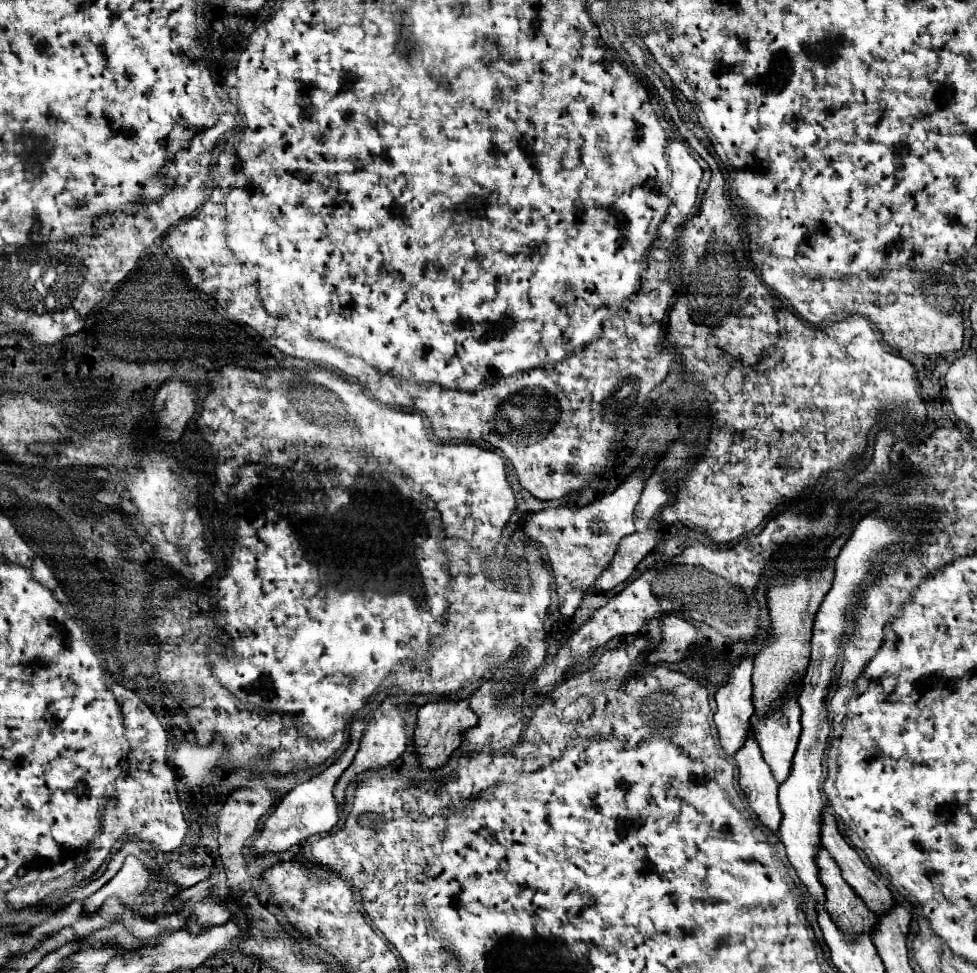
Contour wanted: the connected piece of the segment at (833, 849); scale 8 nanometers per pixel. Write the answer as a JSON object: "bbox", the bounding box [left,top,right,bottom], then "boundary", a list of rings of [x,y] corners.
{"bbox":[822,811,894,915],"boundary":[[[824,811],[822,815],[822,845],[840,867],[844,881],[854,889],[856,895],[860,895],[860,899],[864,899],[866,907],[872,913],[880,915],[880,911],[888,911],[888,907],[894,907],[894,897],[888,887],[860,859],[856,849],[844,841],[834,815],[830,815],[828,811]]]}

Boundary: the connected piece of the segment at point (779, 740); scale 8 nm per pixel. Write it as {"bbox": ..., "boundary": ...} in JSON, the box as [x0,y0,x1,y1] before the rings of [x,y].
{"bbox":[750,699,802,783],"boundary":[[[786,699],[778,711],[772,711],[764,717],[752,717],[750,725],[760,751],[774,773],[774,779],[782,783],[792,767],[802,731],[798,699]]]}

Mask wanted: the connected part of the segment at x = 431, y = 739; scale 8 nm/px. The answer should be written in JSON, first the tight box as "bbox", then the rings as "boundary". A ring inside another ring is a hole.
{"bbox":[414,701,478,771],"boundary":[[[438,701],[438,703],[426,703],[418,709],[418,725],[414,731],[414,747],[418,765],[422,771],[434,771],[448,763],[454,749],[460,747],[464,731],[474,727],[478,723],[478,717],[470,711],[468,701]]]}

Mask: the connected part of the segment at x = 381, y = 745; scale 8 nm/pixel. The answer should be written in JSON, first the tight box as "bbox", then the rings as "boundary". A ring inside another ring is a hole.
{"bbox":[336,699,406,811],"boundary":[[[386,699],[372,715],[372,719],[368,721],[368,727],[364,729],[364,735],[360,739],[360,747],[358,747],[358,753],[352,761],[352,765],[342,773],[340,781],[336,783],[336,803],[338,803],[338,811],[342,811],[344,803],[346,803],[346,787],[362,773],[366,771],[378,771],[378,769],[386,769],[390,767],[406,749],[406,735],[404,735],[404,719],[402,719],[402,713],[400,709],[392,703],[392,699]]]}

